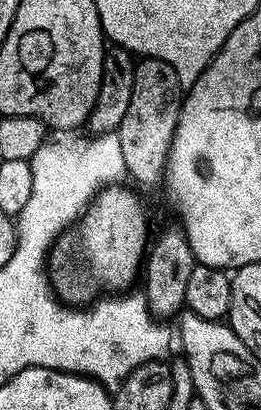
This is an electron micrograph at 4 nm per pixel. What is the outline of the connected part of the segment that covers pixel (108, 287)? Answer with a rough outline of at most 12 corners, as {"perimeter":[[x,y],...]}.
{"perimeter":[[101,188],[52,246],[69,306],[123,293],[150,244],[143,202]]}

